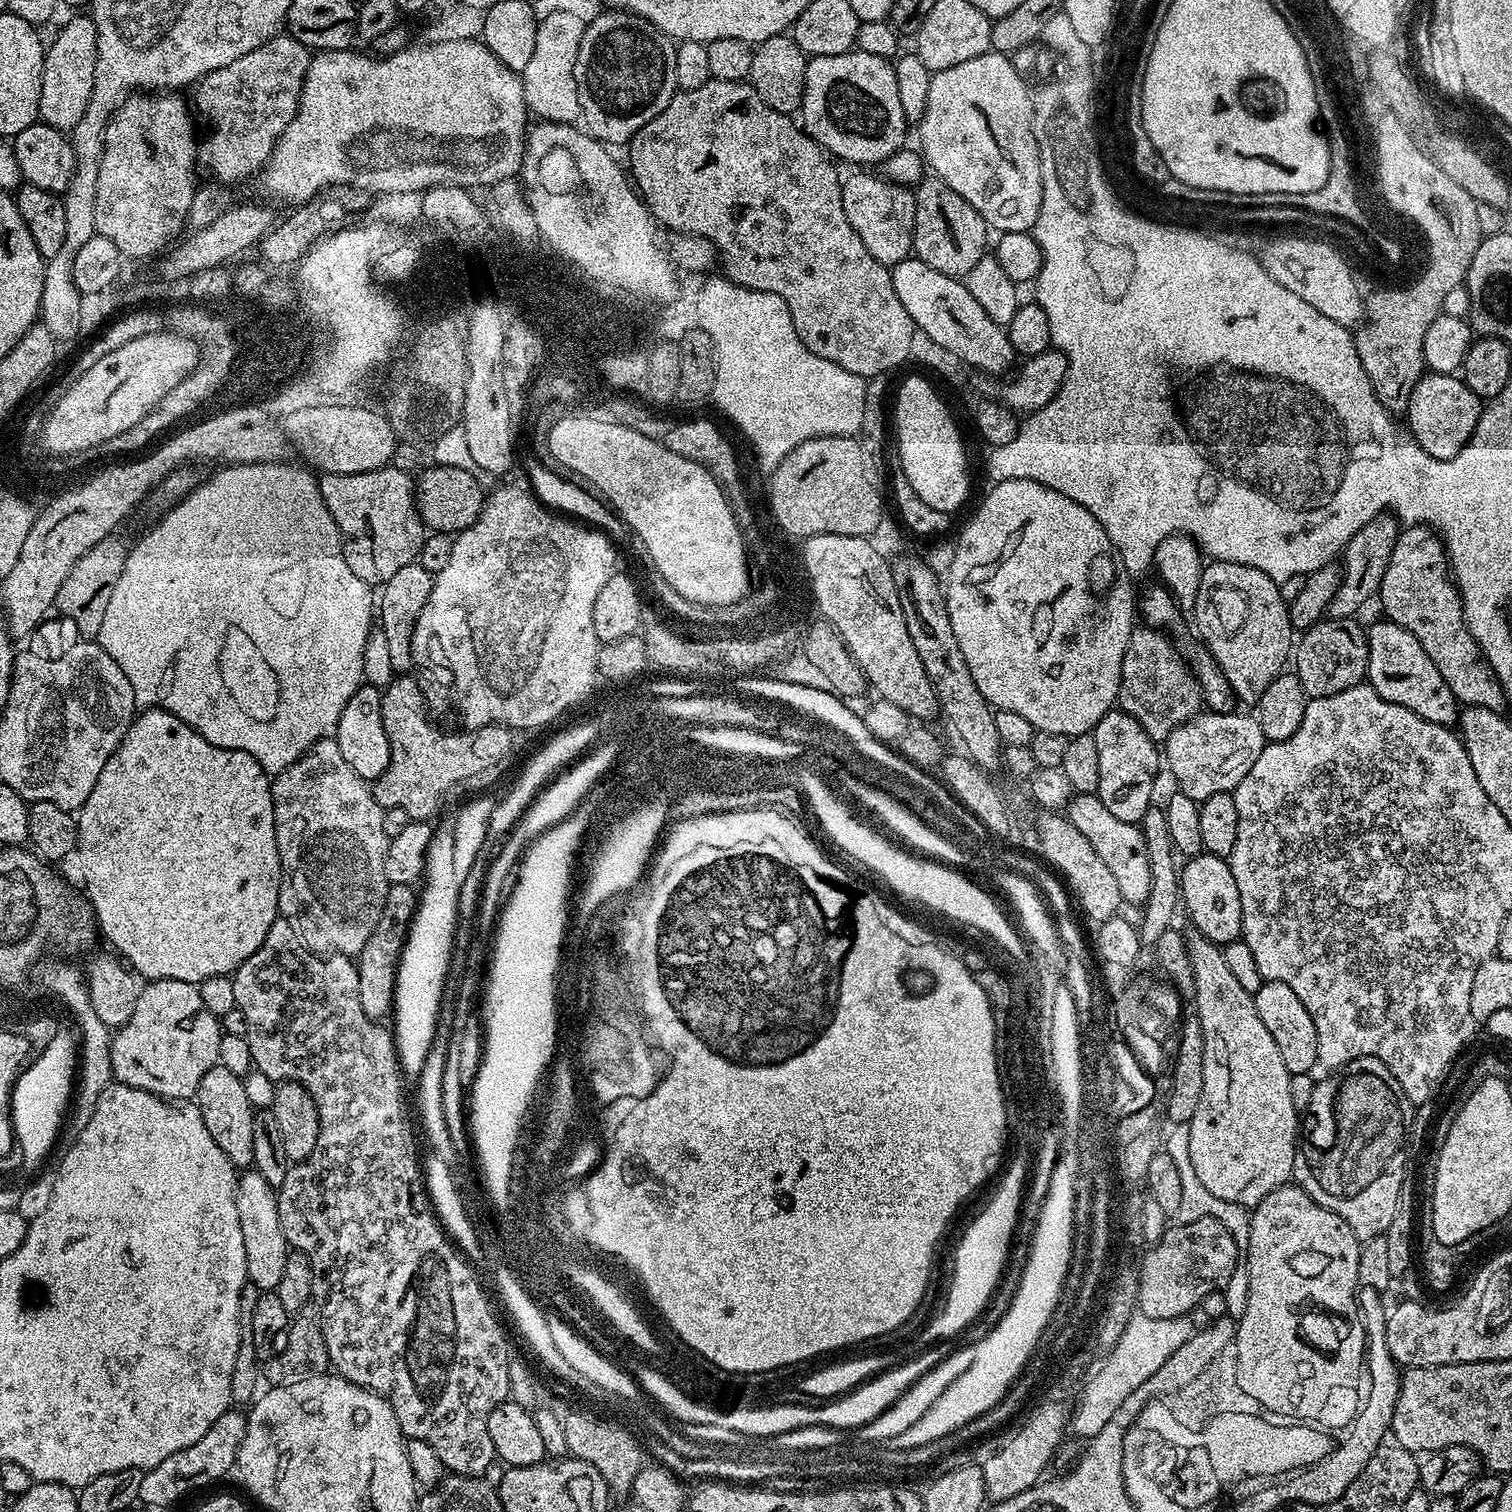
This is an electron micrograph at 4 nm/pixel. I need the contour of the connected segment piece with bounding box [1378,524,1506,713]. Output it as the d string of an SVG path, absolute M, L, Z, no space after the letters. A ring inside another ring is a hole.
M1423 524L1405 527L1394 542L1394 554L1390 554L1390 566L1386 566L1386 574L1380 583L1378 601L1384 607L1383 615L1392 620L1402 630L1410 630L1418 642L1422 642L1422 650L1430 654L1430 662L1438 666L1438 674L1446 678L1446 686L1456 695L1461 705L1485 707L1488 710L1503 713L1506 707L1504 691L1498 682L1494 670L1482 654L1480 644L1464 625L1464 607L1460 601L1460 589L1450 575L1450 561L1444 550L1444 541Z

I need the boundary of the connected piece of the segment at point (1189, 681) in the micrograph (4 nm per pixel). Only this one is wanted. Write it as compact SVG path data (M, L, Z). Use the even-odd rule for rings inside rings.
M1138 626L1133 629L1126 654L1123 656L1123 670L1117 696L1119 709L1130 714L1146 730L1146 734L1149 734L1158 744L1167 740L1178 725L1184 724L1190 717L1197 715L1204 704L1196 675L1187 659L1182 658L1167 636L1168 634L1161 629L1151 626Z

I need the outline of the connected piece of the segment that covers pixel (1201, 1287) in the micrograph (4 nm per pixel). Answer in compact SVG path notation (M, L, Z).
M1198 1218L1189 1224L1176 1222L1173 1225L1173 1228L1159 1233L1156 1244L1148 1249L1150 1255L1144 1263L1141 1299L1145 1314L1150 1318L1178 1318L1195 1313L1208 1294L1227 1286L1230 1276L1242 1260L1241 1245L1237 1244L1230 1230L1226 1230L1226 1226L1218 1222L1218 1218Z

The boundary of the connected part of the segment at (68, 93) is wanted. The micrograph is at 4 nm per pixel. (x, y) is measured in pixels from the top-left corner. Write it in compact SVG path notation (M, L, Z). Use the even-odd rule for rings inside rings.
M76 14L73 20L68 20L60 28L60 33L47 45L44 53L44 73L42 74L42 90L40 91L40 120L54 126L59 132L71 133L74 126L86 114L86 106L90 102L90 94L94 90L94 70L96 69L96 43L98 34L96 24L91 15Z

